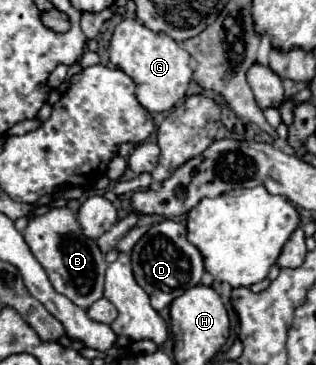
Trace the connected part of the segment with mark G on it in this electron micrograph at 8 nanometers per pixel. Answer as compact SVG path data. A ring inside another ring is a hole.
M128 18L116 26L108 54L110 62L134 80L136 98L150 114L170 110L176 106L176 102L180 102L186 96L188 84L192 80L190 54L184 48L180 48L168 34L152 32L138 20Z

